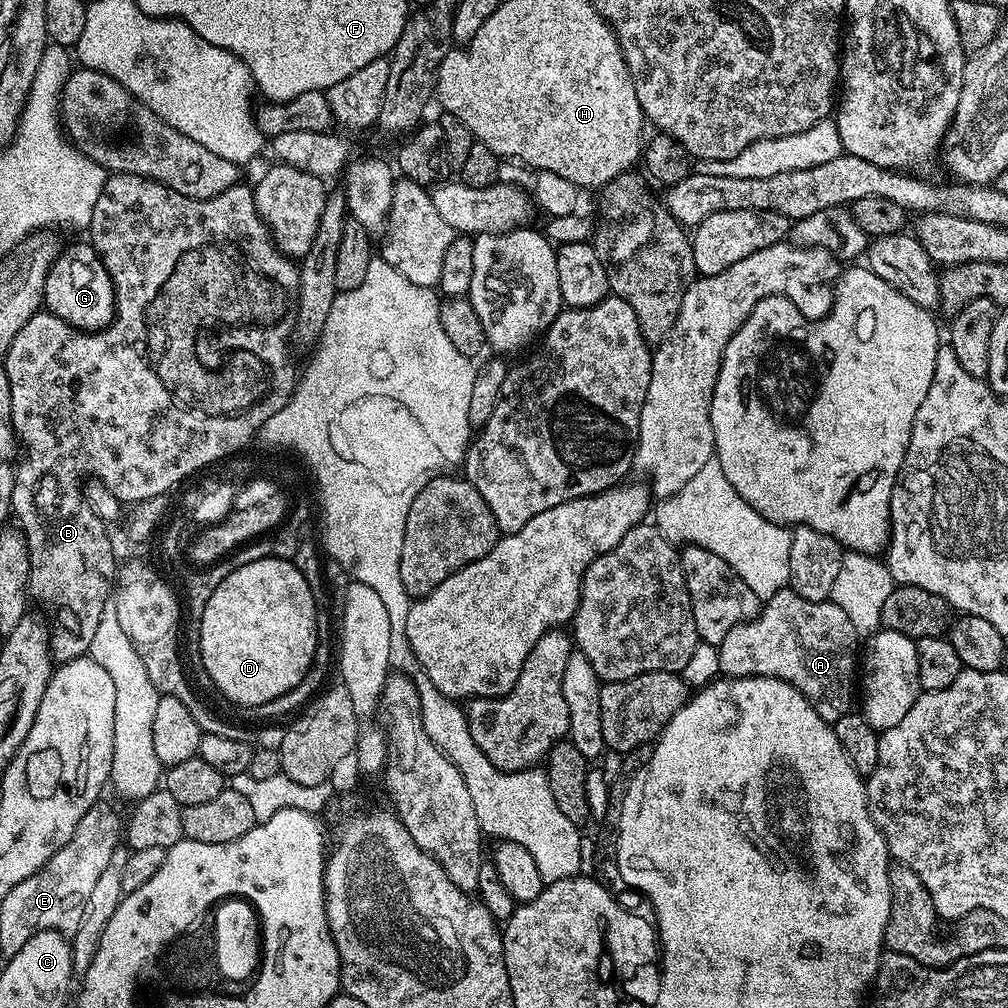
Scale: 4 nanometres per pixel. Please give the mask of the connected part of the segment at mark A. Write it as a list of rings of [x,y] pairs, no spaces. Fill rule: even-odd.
[[[783,588],[778,594],[774,594],[769,600],[763,601],[759,614],[752,620],[747,620],[741,624],[736,624],[734,630],[730,630],[730,634],[726,634],[726,638],[722,638],[720,643],[720,670],[725,677],[733,676],[773,676],[787,684],[793,684],[803,696],[810,702],[810,706],[814,706],[814,710],[818,710],[818,714],[830,725],[835,725],[838,718],[842,718],[847,712],[853,711],[852,704],[852,687],[858,684],[858,635],[854,630],[854,626],[850,624],[850,619],[838,607],[838,605],[823,600],[822,602],[810,602],[806,598],[802,598],[798,594],[794,594],[792,589]]]

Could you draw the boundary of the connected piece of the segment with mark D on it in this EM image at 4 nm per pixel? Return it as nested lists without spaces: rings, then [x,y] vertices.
[[[267,556],[258,562],[238,566],[218,583],[218,590],[210,594],[202,610],[198,625],[200,631],[200,660],[212,684],[232,704],[241,704],[248,710],[269,704],[282,694],[294,690],[312,669],[316,658],[316,603],[306,578],[296,569],[292,560]]]

